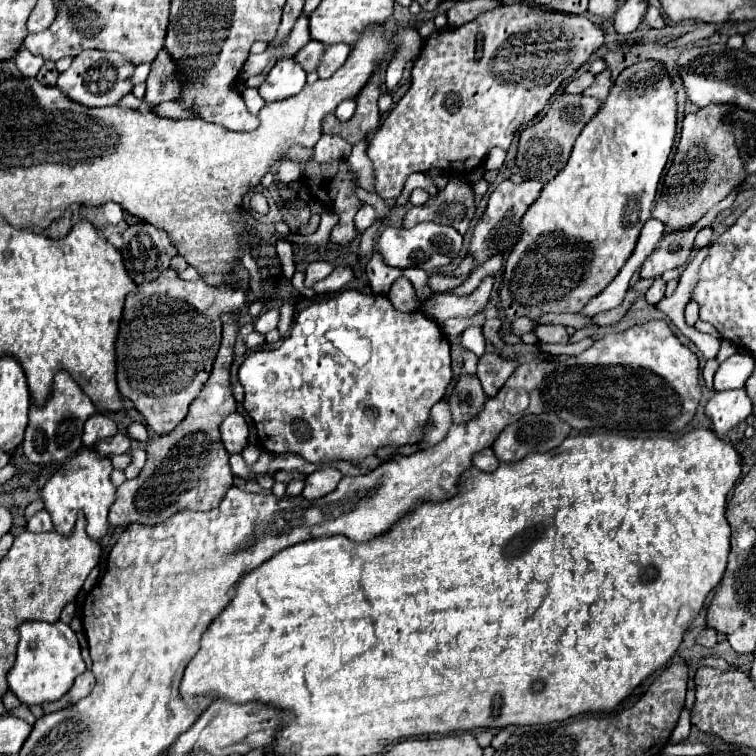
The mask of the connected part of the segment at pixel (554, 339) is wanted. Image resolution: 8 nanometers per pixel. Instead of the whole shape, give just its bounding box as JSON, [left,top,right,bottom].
[535,326,569,344]

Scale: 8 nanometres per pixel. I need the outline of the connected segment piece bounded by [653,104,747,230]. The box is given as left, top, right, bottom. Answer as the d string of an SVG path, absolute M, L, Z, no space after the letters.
M711 104L685 116L675 158L665 176L661 196L653 208L653 218L661 220L665 226L673 230L691 228L745 180L747 172L743 172L733 136L721 124L721 116L729 110L731 106Z

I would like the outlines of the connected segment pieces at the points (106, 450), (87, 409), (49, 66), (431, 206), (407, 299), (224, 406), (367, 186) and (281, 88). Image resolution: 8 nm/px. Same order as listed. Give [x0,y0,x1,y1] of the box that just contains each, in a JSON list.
[[95,434,131,456],[23,370,97,464],[37,62,59,84],[403,178,475,234],[387,278,419,312],[109,314,237,526],[348,140,376,193],[259,58,305,102]]

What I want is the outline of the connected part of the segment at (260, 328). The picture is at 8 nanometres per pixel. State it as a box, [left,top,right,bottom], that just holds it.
[253,310,279,334]

